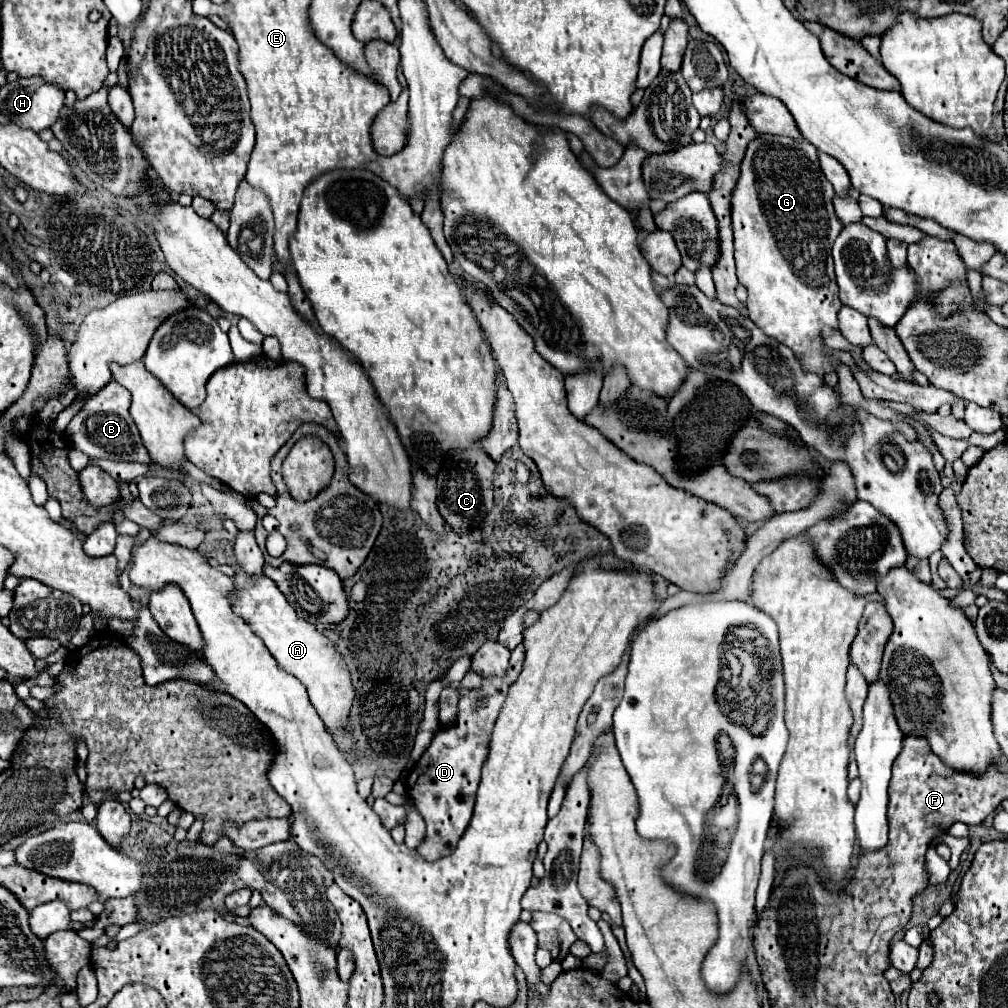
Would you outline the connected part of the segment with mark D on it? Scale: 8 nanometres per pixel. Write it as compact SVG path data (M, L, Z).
M521 642L517 650L511 652L509 670L505 678L485 678L481 690L461 690L457 722L449 728L439 726L429 748L407 776L407 796L411 796L417 812L423 816L427 824L425 838L417 846L417 852L427 862L449 856L471 822L481 766L489 756L491 732L507 698L509 686L521 674L523 660L525 660L525 644Z

